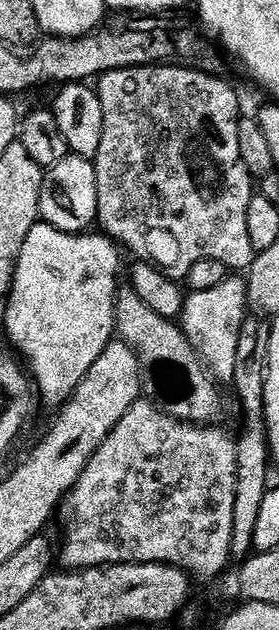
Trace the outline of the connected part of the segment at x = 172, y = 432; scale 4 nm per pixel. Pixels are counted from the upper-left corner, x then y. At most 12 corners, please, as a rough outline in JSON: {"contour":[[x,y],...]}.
{"contour":[[142,398],[59,509],[65,570],[230,567],[237,441]]}

